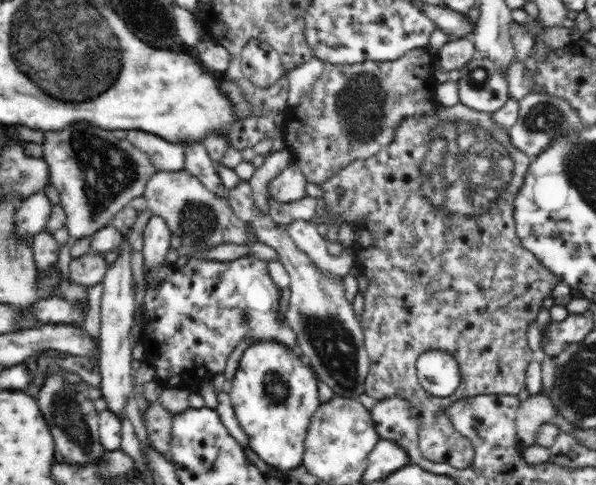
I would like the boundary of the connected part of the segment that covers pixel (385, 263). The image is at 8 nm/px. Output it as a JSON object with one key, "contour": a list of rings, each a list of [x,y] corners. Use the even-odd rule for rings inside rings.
{"contour":[[[459,101],[455,106],[444,107],[439,104],[438,109],[432,115],[414,116],[404,118],[394,130],[393,140],[387,146],[366,159],[354,160],[345,168],[342,168],[335,176],[332,176],[321,184],[323,190],[322,199],[325,201],[325,209],[321,213],[325,216],[323,224],[339,224],[340,226],[349,225],[354,231],[354,256],[360,273],[365,275],[368,280],[367,291],[364,295],[364,311],[359,322],[364,334],[364,345],[370,360],[370,374],[366,378],[366,394],[373,399],[381,401],[389,396],[399,396],[409,403],[415,405],[419,411],[421,420],[419,420],[419,449],[425,459],[435,463],[447,463],[455,468],[467,468],[473,463],[475,454],[473,444],[460,434],[451,420],[446,417],[446,409],[459,399],[470,398],[477,395],[511,395],[516,396],[526,388],[525,377],[526,368],[532,361],[533,351],[528,343],[527,328],[531,322],[536,322],[537,314],[543,306],[543,300],[551,296],[553,288],[561,280],[559,276],[551,272],[549,268],[541,264],[537,257],[523,248],[521,241],[516,233],[516,224],[513,210],[513,200],[520,193],[520,189],[525,181],[525,174],[529,170],[533,158],[517,149],[511,143],[508,129],[493,121],[491,113],[479,112],[478,110],[465,106],[465,103]],[[337,190],[343,190],[342,195],[337,195]],[[430,350],[447,351],[457,359],[459,370],[463,383],[457,388],[457,391],[446,398],[428,394],[421,385],[419,385],[416,360],[424,352]]]}

